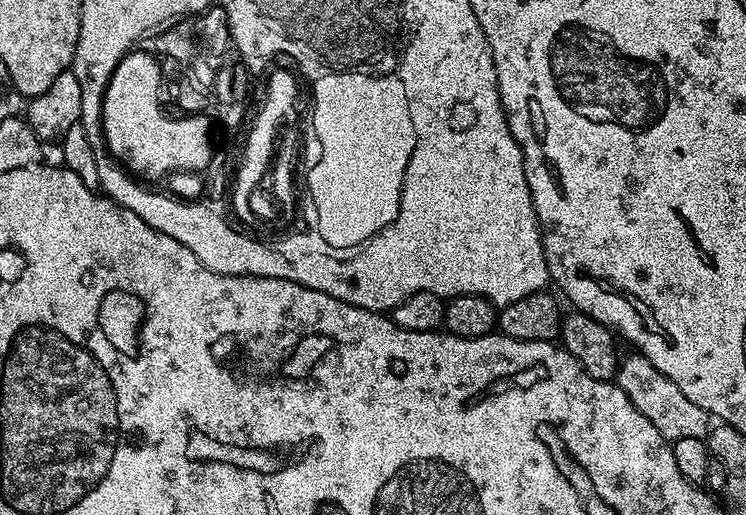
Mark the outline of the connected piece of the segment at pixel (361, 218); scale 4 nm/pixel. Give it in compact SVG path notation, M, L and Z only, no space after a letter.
M328 76L328 80L320 80L320 88L316 88L316 100L316 129L320 130L320 141L324 143L324 164L308 170L308 180L312 183L312 192L320 207L320 224L324 227L324 237L332 240L332 244L356 244L356 240L364 240L368 232L376 232L380 224L388 224L388 220L392 220L392 212L396 212L396 188L400 188L400 168L404 168L404 156L408 156L408 148L412 148L412 124L408 124L408 108L404 108L404 88L400 88L396 80L368 80L368 76Z

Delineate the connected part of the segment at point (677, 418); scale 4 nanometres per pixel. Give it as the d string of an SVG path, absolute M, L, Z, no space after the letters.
M639 354L632 355L625 355L621 359L614 382L622 390L622 394L630 398L634 410L638 410L642 418L647 418L654 425L654 430L658 430L658 434L662 434L666 441L671 442L678 438L704 440L710 431L708 412L702 410L702 406L694 406L694 402L690 402L690 398L686 398L686 394L682 394L682 390L678 390L678 386L670 382L670 378L666 378L666 374L656 369L650 358Z

